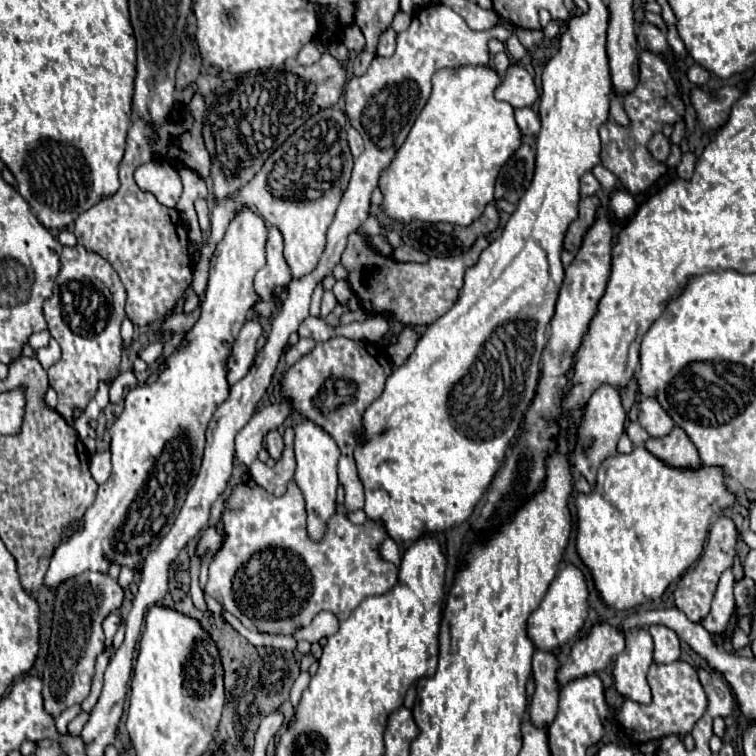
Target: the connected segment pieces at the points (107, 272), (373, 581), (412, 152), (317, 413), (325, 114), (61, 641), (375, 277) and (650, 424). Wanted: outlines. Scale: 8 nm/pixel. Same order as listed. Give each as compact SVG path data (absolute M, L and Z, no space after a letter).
M73 246L73 248L63 248L61 252L61 270L57 274L55 280L55 290L53 296L49 300L45 300L43 312L45 312L45 320L49 324L49 332L51 336L59 342L61 346L61 360L55 362L49 368L49 386L57 392L59 396L59 404L57 404L57 412L69 422L73 424L73 408L85 408L89 404L89 400L97 394L99 384L107 382L111 384L115 380L115 376L119 374L119 364L121 364L121 336L119 336L119 328L121 322L125 318L125 288L117 276L117 272L113 270L113 266L103 260L99 254L87 252L83 246Z
M289 480L287 492L283 496L269 494L261 486L247 486L237 482L231 488L229 498L221 514L219 528L225 536L223 548L213 554L209 564L209 582L205 590L233 616L245 622L245 628L265 634L295 634L295 630L311 624L313 616L321 610L333 612L339 622L345 620L361 600L367 596L387 594L397 584L397 566L383 560L379 554L381 542L387 538L383 522L369 520L361 526L349 522L343 512L335 512L327 520L325 536L315 542L307 532L307 510L303 494L299 492L295 480Z
M487 66L443 68L433 76L433 92L421 114L417 116L407 140L395 154L395 160L379 174L379 190L383 192L381 210L387 218L407 224L411 220L421 222L449 222L467 226L473 224L483 208L493 202L493 186L501 166L521 144L521 132L515 124L513 106L497 102L493 92L501 84L501 76Z
M335 336L325 342L317 342L315 348L301 356L283 376L283 396L293 402L295 412L325 428L341 448L339 482L345 486L345 508L349 512L363 508L363 484L353 460L357 432L363 426L363 412L381 396L385 380L391 372L393 366L389 358L385 362L373 344L361 344L345 336Z
M337 108L321 110L311 116L301 128L297 128L281 148L277 148L255 174L255 178L239 190L237 196L229 196L211 214L211 238L201 248L201 260L193 272L193 290L201 296L209 276L209 256L215 244L223 238L229 218L241 204L253 204L259 214L273 226L279 228L285 240L285 262L291 276L299 280L315 270L327 240L327 228L333 222L339 200L349 184L353 170L353 156L347 146L347 118Z
M83 572L77 578L63 582L55 592L55 616L49 644L47 666L43 672L43 700L45 710L57 716L67 706L83 702L89 696L93 666L99 652L103 652L103 628L101 622L123 602L123 588L117 580L103 572Z
M353 232L349 236L349 244L343 252L341 264L349 272L349 284L353 286L357 298L361 300L361 306L371 314L391 314L405 326L423 326L433 324L443 312L455 304L459 298L459 288L463 288L463 276L467 266L471 268L483 248L487 248L487 238L479 238L469 254L461 254L455 258L431 258L427 264L415 264L415 262L397 262L393 258L377 254L373 248L369 248L367 238Z
M643 398L639 402L639 424L649 432L649 436L667 436L673 428L671 416L655 398Z

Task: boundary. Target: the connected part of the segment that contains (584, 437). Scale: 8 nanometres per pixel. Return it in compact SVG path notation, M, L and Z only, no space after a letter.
M601 384L585 402L581 420L575 428L573 462L575 462L575 468L579 470L579 474L583 474L591 486L595 486L595 476L597 476L599 464L617 454L617 442L619 442L621 434L625 432L625 420L627 420L627 414L621 404L621 394L611 384Z

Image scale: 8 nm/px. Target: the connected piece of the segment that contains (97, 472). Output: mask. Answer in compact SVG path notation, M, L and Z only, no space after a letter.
M97 452L97 454L93 454L89 466L91 466L93 478L105 482L109 478L109 474L111 474L111 456L109 456L109 452Z

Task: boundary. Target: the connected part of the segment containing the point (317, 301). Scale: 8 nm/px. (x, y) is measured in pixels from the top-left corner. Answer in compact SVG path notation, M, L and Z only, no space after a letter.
M322 281L319 282L313 291L311 304L310 304L310 315L318 317L320 314L321 300L324 293Z

